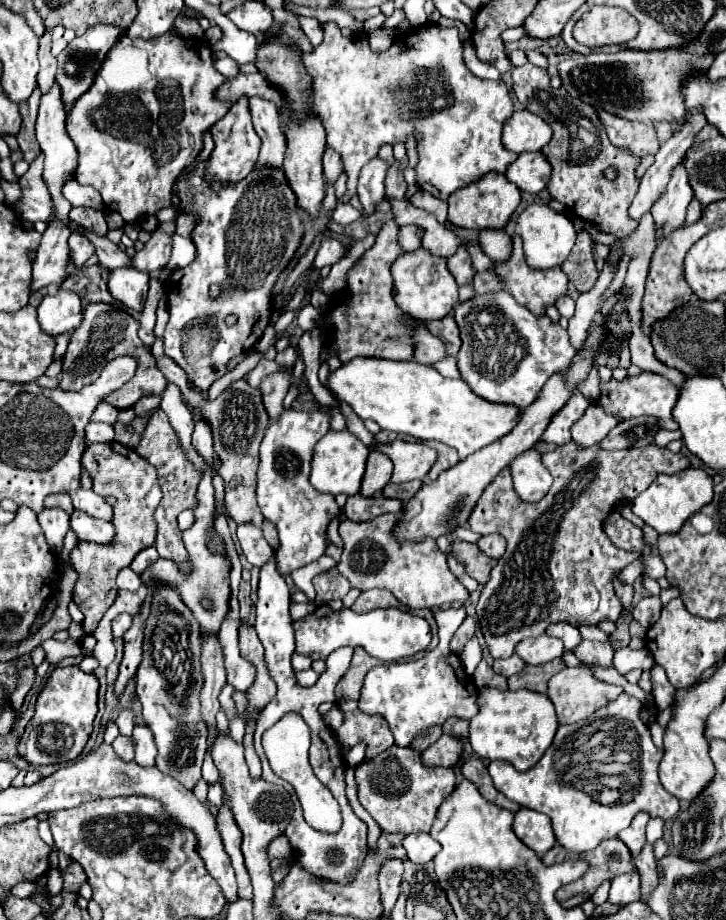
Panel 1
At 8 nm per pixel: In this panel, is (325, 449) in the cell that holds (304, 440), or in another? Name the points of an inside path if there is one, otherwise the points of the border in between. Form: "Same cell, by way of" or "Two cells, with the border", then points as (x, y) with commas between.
Two cells, with the border (330, 431), (314, 448), (309, 481), (313, 489), (316, 489), (318, 492), (335, 496)

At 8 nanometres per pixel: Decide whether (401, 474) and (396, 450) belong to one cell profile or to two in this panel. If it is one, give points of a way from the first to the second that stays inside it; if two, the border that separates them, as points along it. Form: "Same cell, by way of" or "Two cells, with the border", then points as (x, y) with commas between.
Same cell, by way of (407, 460)

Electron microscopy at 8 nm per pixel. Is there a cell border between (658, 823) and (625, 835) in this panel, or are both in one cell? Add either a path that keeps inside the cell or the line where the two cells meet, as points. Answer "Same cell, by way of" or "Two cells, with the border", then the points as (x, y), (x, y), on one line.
Two cells, with the border (647, 843), (645, 829), (648, 825), (648, 822), (651, 820), (651, 817)

